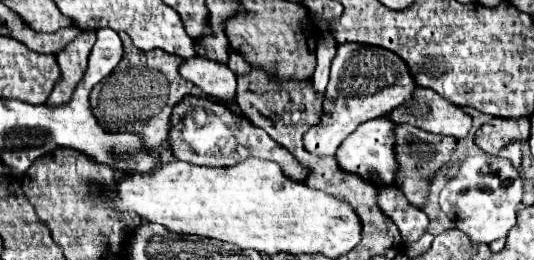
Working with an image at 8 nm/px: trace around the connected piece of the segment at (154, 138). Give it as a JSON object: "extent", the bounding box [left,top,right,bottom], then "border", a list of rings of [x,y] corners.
{"extent":[92,35,194,149],"border":[[[128,35],[120,39],[124,43],[124,57],[114,73],[92,89],[92,113],[108,133],[136,133],[144,147],[158,149],[168,139],[168,117],[172,113],[172,105],[176,105],[180,97],[192,93],[194,85],[176,73],[176,65],[182,61],[180,57],[172,57],[160,49],[140,51],[132,45]]]}

